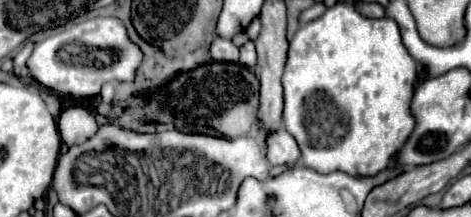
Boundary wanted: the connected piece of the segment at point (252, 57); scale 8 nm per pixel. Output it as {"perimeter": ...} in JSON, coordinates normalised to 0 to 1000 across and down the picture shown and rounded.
{"perimeter":[[[529,184],[516,217],[512,217],[512,272],[507,272],[516,300],[524,300],[529,318],[541,309],[546,290],[546,244],[539,198]]]}

